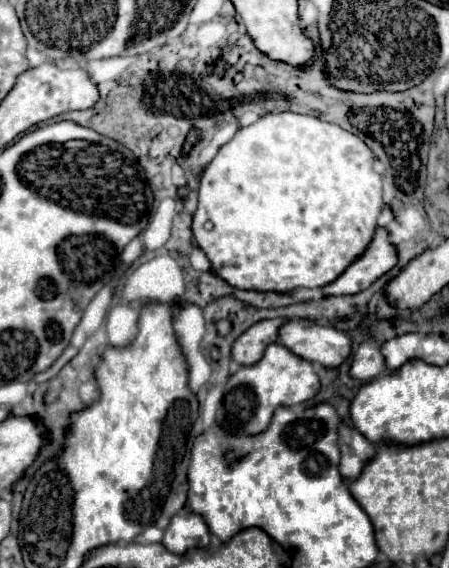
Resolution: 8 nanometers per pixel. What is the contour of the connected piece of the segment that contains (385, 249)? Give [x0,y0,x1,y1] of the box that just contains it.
[323,227,397,295]

